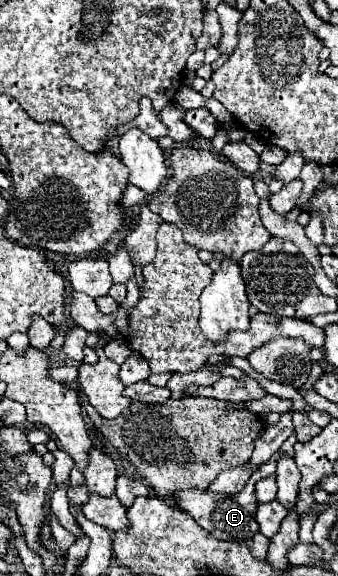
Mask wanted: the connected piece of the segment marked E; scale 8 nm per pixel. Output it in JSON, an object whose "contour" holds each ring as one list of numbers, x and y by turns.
{"contour":[[291,435,283,445,281,449,265,463,265,467,259,467,251,477,249,481,245,483,245,487,235,493,235,495,223,495,223,493,211,493,207,489,187,489,187,491,175,491,173,499,177,501,177,505,187,511,205,531,209,531,211,535,215,535,217,539,223,539,223,541,249,541,251,535,255,535,259,531,259,525,255,521,255,511,257,511,257,497,255,497,255,483,265,479,267,475,273,475,277,471,277,461,287,455,287,457,293,457,293,445,295,445,295,435]]}

